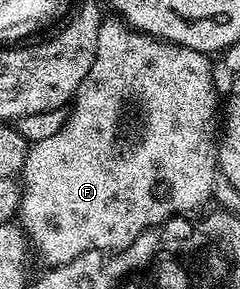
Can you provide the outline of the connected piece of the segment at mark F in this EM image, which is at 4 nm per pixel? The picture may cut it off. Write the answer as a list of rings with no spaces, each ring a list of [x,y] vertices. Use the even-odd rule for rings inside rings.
[[[116,17],[102,18],[99,25],[99,45],[95,49],[95,61],[91,61],[91,69],[87,69],[87,77],[83,77],[83,81],[79,85],[77,94],[71,100],[71,106],[68,108],[69,116],[63,125],[63,129],[59,129],[59,133],[55,133],[51,137],[45,138],[43,141],[32,144],[27,153],[27,161],[23,165],[19,176],[21,184],[21,204],[16,213],[16,218],[19,220],[19,226],[25,233],[25,238],[29,241],[29,246],[39,258],[45,262],[46,268],[52,269],[61,267],[64,263],[75,261],[75,257],[79,257],[88,251],[100,251],[102,253],[116,253],[124,249],[127,245],[131,245],[131,241],[141,239],[144,236],[144,231],[149,231],[152,227],[157,227],[160,223],[168,221],[172,215],[185,215],[188,211],[197,211],[204,205],[208,199],[213,195],[213,182],[217,180],[219,174],[219,164],[217,161],[217,148],[219,146],[219,99],[217,103],[217,91],[213,88],[213,67],[209,64],[210,56],[203,51],[196,51],[195,49],[187,49],[183,45],[175,45],[174,43],[165,43],[161,39],[156,39],[150,35],[145,35],[142,31],[135,31],[127,23],[121,22]]]

